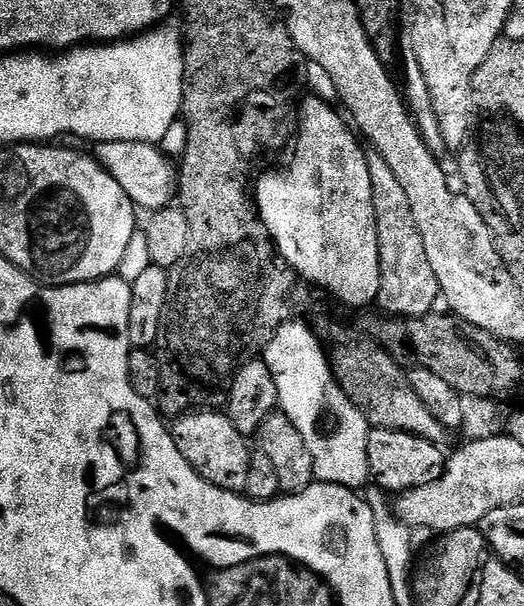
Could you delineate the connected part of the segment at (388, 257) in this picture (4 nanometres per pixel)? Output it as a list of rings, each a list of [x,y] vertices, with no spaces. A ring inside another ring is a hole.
[[[377,155],[370,157],[370,174],[382,255],[382,286],[378,305],[389,316],[423,317],[424,314],[435,310],[435,303],[440,299],[440,290],[436,271],[432,269],[424,239],[412,213],[412,203],[408,201],[408,194],[404,191],[400,179],[396,179],[392,167],[384,158]]]

